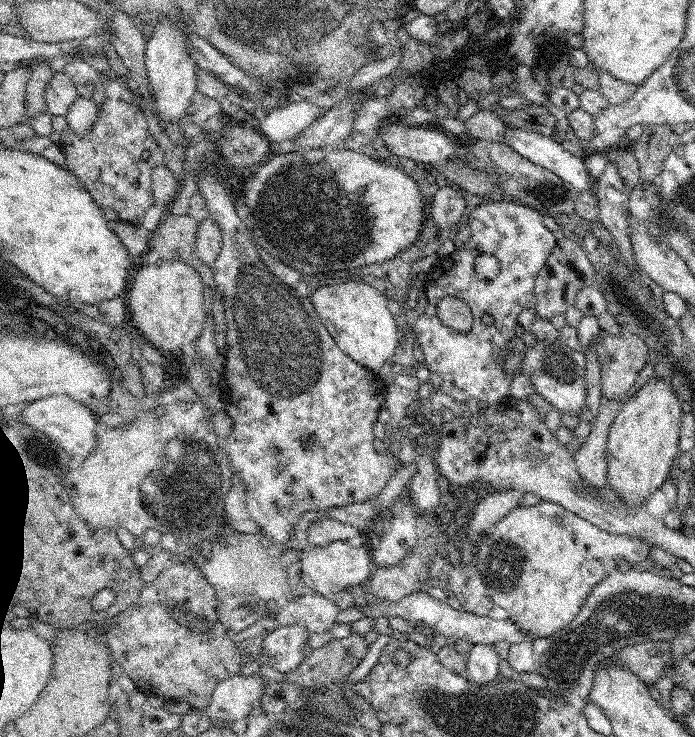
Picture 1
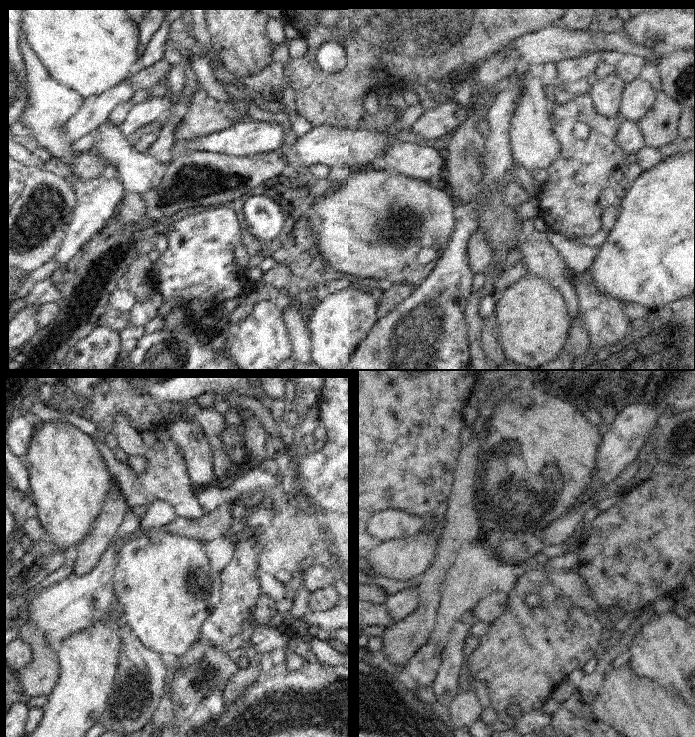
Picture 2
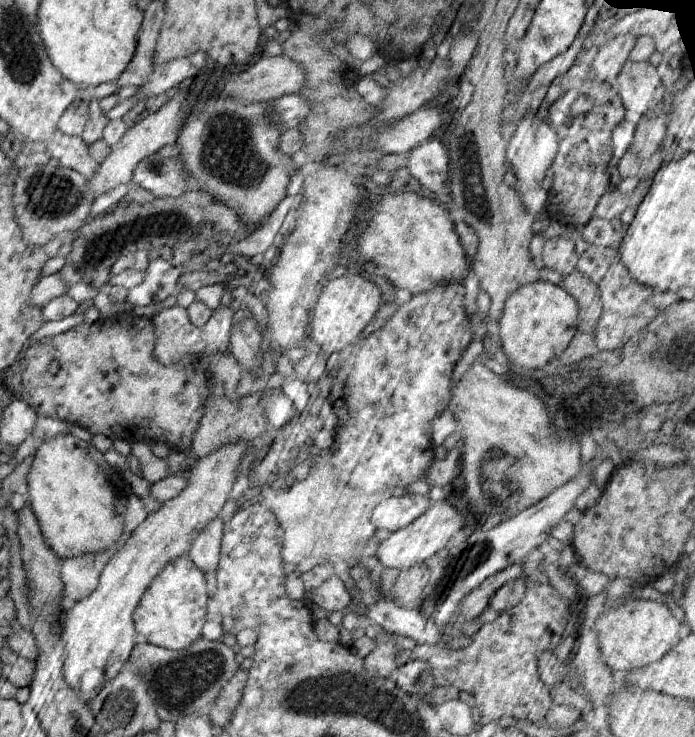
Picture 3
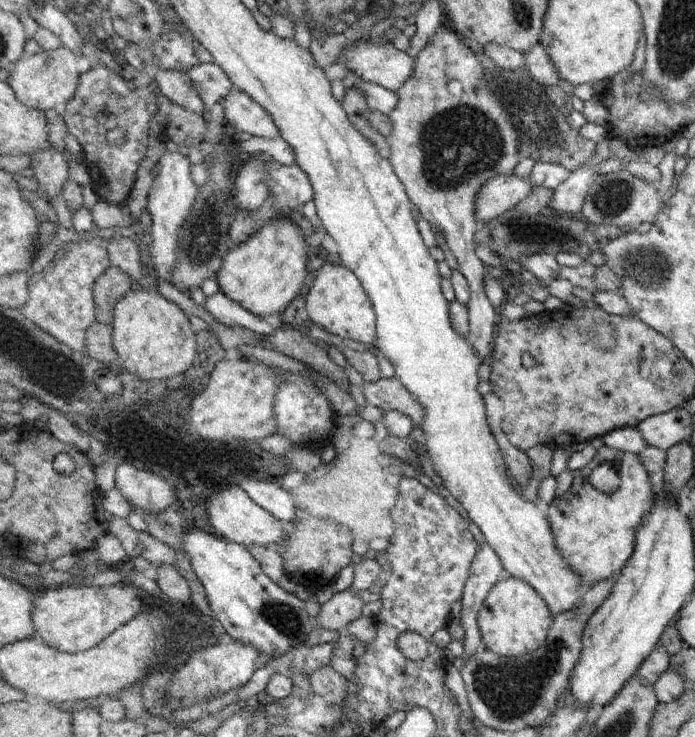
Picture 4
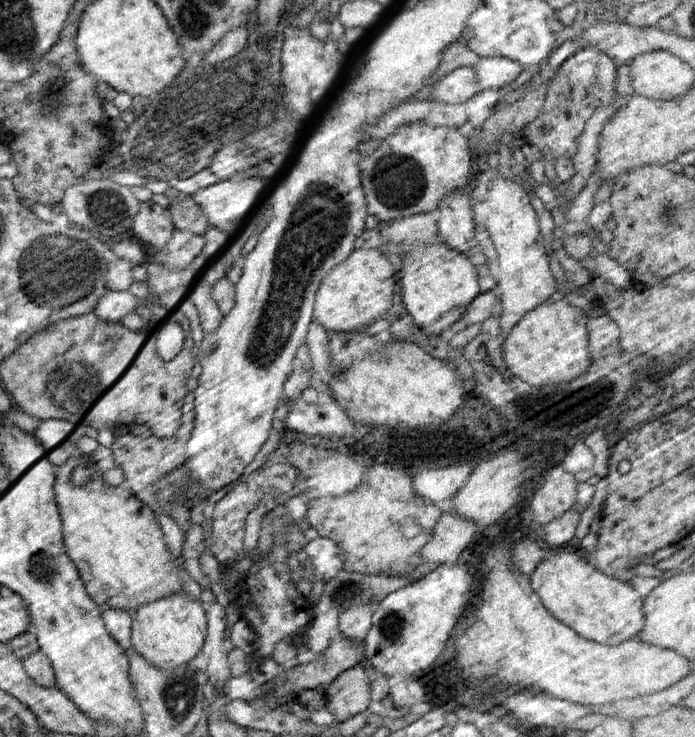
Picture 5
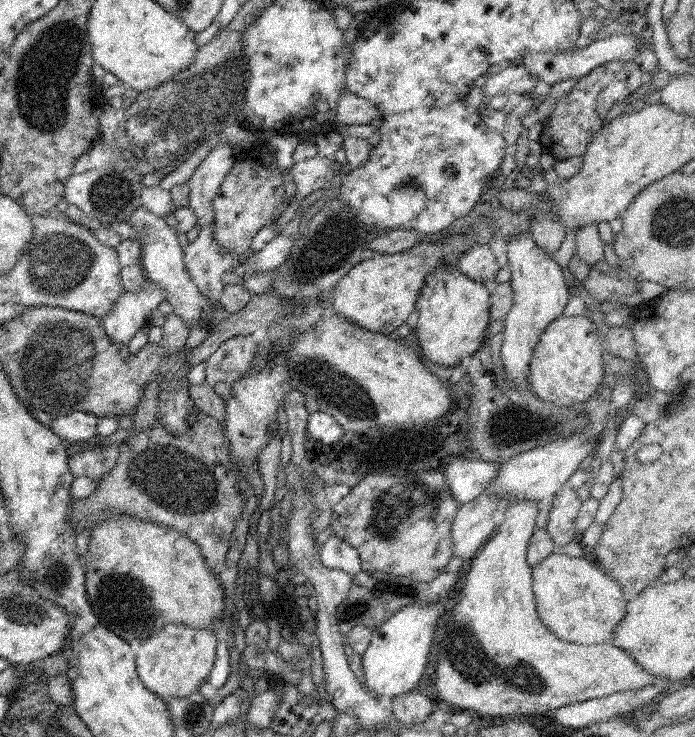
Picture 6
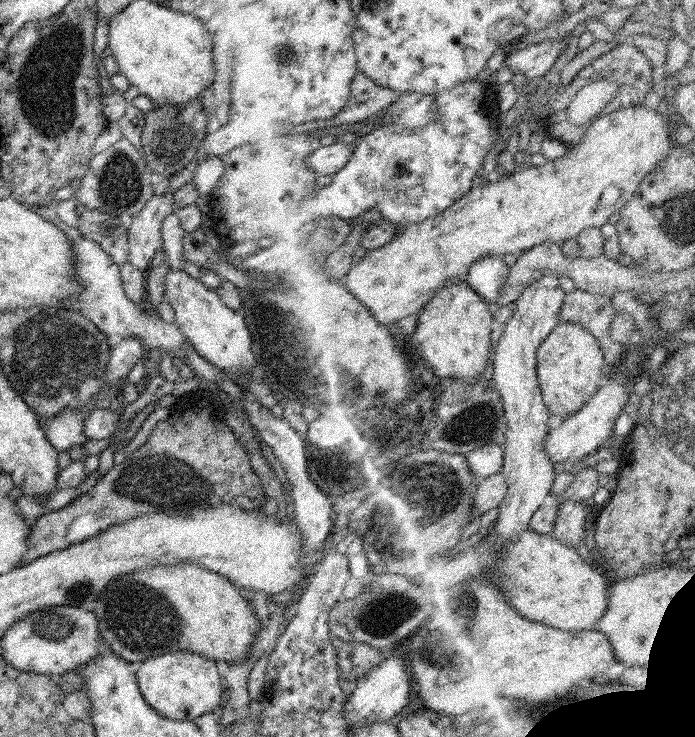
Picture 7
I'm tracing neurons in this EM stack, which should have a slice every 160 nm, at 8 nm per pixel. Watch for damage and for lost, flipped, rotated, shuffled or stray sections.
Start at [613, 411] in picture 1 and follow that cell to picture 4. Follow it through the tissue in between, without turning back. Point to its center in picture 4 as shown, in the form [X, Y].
[505, 695]

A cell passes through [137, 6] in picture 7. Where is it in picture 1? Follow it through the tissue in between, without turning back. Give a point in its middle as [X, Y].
[631, 21]

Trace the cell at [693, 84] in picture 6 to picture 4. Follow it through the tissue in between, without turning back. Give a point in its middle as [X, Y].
[48, 80]

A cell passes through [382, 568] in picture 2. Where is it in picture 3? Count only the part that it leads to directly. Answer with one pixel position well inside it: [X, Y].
[429, 535]

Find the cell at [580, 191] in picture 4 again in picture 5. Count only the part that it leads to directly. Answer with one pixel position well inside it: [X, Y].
[153, 226]

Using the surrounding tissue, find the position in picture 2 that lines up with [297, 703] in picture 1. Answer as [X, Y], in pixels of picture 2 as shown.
[408, 705]

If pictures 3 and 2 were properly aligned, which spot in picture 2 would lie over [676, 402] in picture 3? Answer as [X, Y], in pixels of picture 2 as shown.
[687, 404]

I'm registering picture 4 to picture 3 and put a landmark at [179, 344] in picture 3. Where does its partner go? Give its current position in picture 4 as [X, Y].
[515, 344]

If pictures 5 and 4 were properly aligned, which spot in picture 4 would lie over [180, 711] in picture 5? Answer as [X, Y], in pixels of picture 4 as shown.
[503, 720]

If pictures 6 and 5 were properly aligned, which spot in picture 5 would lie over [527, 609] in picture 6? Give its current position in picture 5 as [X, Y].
[524, 606]

